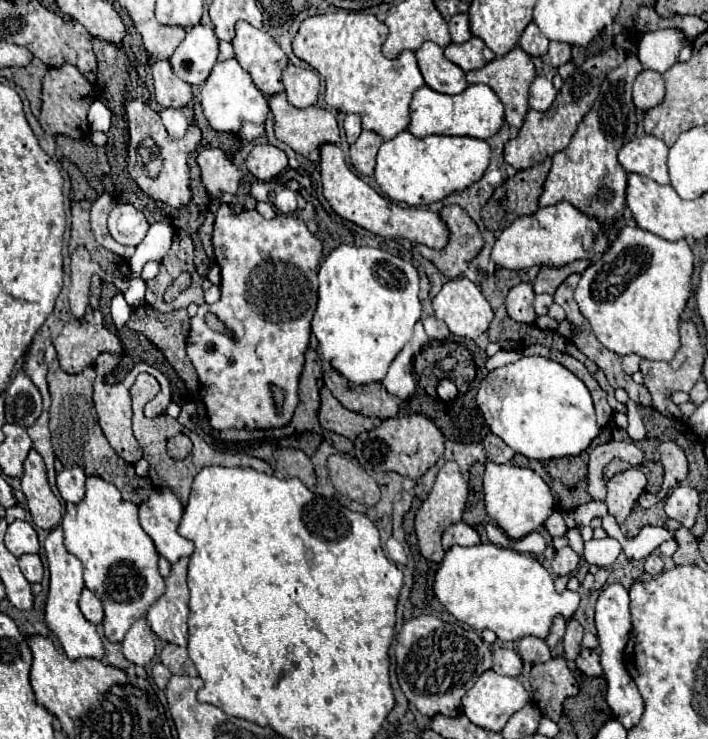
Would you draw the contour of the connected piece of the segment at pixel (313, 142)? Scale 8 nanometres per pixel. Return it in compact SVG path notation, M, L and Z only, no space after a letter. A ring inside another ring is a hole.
M279 91L277 95L271 95L269 99L269 109L275 117L275 137L283 143L287 143L295 153L303 155L305 159L319 163L319 145L321 143L339 143L339 127L337 119L323 107L307 107L307 109L297 109L293 107L285 93Z

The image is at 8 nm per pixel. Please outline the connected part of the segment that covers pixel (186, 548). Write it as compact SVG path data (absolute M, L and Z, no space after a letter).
M171 489L153 491L139 507L141 527L169 563L177 563L181 557L191 557L193 553L193 543L177 533L181 515L183 507Z

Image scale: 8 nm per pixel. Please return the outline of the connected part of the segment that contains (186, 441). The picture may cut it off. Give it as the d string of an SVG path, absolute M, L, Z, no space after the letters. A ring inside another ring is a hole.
M175 435L175 437L171 437L167 443L169 443L169 445L177 445L177 459L179 459L179 461L185 459L185 457L189 455L191 447L193 447L193 443L191 443L191 439L189 439L187 435Z

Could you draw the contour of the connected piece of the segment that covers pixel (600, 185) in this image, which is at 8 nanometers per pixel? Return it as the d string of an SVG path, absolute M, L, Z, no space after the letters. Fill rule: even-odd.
M633 47L625 63L613 69L605 77L593 109L579 123L571 143L567 145L567 149L553 155L553 165L543 185L539 207L567 201L573 207L577 207L581 213L595 217L601 223L601 227L613 225L623 217L627 171L619 165L617 153L629 139L635 137L637 117L635 117L635 105L631 99L631 85L643 69L645 67L637 61L635 47Z

